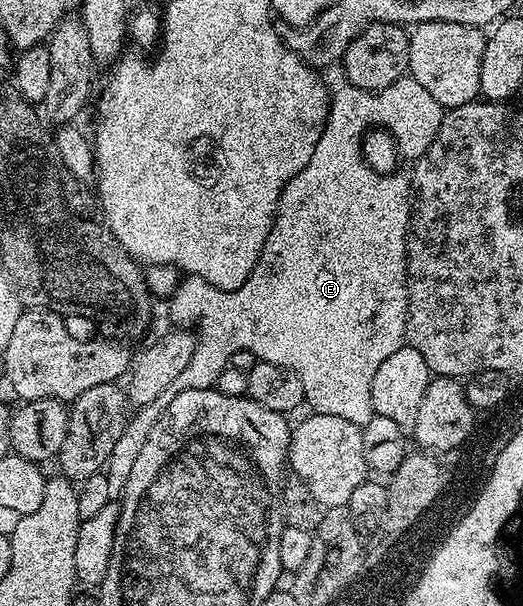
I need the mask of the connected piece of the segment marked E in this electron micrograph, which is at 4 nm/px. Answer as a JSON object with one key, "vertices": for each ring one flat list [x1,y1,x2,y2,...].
{"vertices":[[404,76,389,88,381,88,377,91,362,90,350,84,343,84,343,87,336,94,334,91,330,95,327,107,327,123,321,132,321,140,317,140,317,148,313,148,313,157,309,160,309,164,305,164,305,168,301,168,301,172,297,172,297,176,293,176,293,180,289,180,289,184,283,186,279,207,275,213,273,224,270,226,269,238,265,240,265,248,259,250,259,259,249,276,249,280,245,280,245,284,241,284,241,288,236,290,217,290,204,278,187,276,180,281,178,289,172,292,169,301,166,303,166,306,168,305,167,310,171,313,171,318,175,321,173,323,176,327,191,327,197,331,193,356,189,360,188,367,177,376,173,384,168,386,166,393,159,395,157,400,153,400,151,404,145,404,136,409,130,415,125,432,121,432,121,440,117,440,117,445,114,446,105,467,105,473,109,480,109,492,112,496,122,495,125,484,129,480,129,472,133,469,137,455,141,453,141,444,145,444,145,436,149,436,149,428,153,428,153,424,157,424,161,412,165,412,165,408,169,408,171,400,186,390,212,389,216,385,218,377,221,376,221,372,230,367,233,352,241,352,242,350,253,352,255,359,260,362,279,365,281,368,291,369,295,372,301,378,301,384,304,385,306,405,311,405,310,409,314,413,341,416,341,420,349,420,349,424,357,424,361,428,365,424,369,424,369,420,375,417,374,402,370,398,370,390,374,383,377,368,393,352,397,352,399,348,405,345,407,336,407,225,411,219,411,179,402,172,379,174,376,170,369,169,366,160,363,159,363,136,372,128,389,130,395,145,399,147,400,155,404,159,418,160,427,151,429,144,433,144,433,140,441,128,444,113,445,107,437,104,437,100,433,100,433,96,429,96,429,92,425,92,425,88,421,88,421,84,417,84,417,80,410,76]]}

